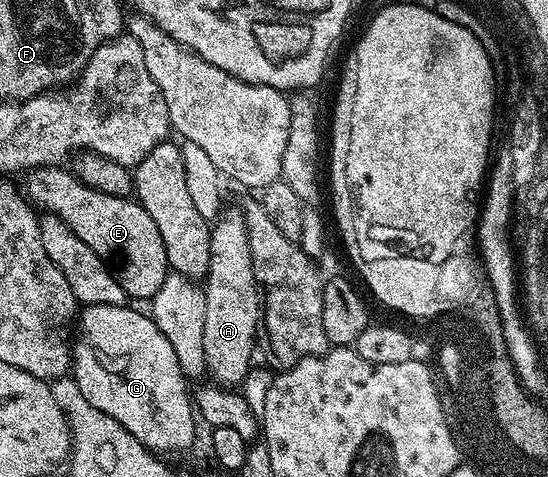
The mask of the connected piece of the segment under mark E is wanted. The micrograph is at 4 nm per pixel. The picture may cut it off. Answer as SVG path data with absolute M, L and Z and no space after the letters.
M51 165L29 172L25 176L24 194L26 198L35 208L46 207L42 209L64 220L72 229L72 233L76 233L76 237L80 241L84 241L84 245L88 245L88 249L92 249L92 253L96 253L108 264L110 270L114 272L114 278L124 288L131 300L153 300L154 294L158 292L160 285L164 285L168 274L164 241L160 237L160 229L156 229L156 221L152 221L152 217L148 217L148 213L142 208L141 203L133 198L100 193L81 183L73 170L61 171L62 169L61 166Z

